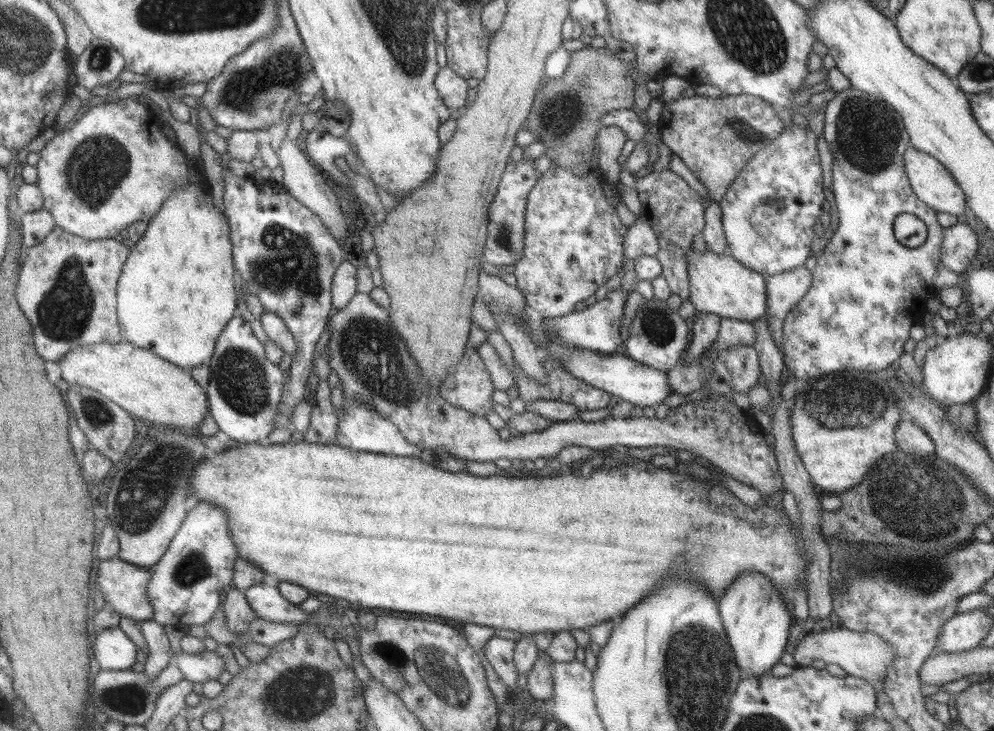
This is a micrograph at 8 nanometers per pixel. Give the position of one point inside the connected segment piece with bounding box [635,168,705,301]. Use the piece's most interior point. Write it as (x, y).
(674, 211)

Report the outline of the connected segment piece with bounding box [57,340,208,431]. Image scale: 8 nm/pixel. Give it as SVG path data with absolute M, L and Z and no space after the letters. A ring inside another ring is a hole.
M125 340L115 344L96 342L77 345L64 355L57 360L57 366L60 378L66 383L97 391L127 414L153 422L151 426L161 425L187 431L185 428L198 426L208 412L205 389L193 380L188 370L175 367Z

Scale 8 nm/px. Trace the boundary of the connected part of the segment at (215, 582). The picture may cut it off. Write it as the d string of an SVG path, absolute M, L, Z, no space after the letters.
M199 502L197 506L193 506L169 541L161 559L151 569L151 579L147 583L145 592L147 602L151 606L150 620L161 627L169 624L179 626L183 622L188 625L209 623L213 614L221 606L224 594L232 588L231 578L237 556L236 546L231 540L227 513L207 502Z

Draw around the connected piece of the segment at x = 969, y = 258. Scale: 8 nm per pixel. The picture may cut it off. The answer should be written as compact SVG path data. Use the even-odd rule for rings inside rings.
M959 223L943 228L943 232L940 244L940 263L953 272L963 274L977 256L976 234L967 224Z

